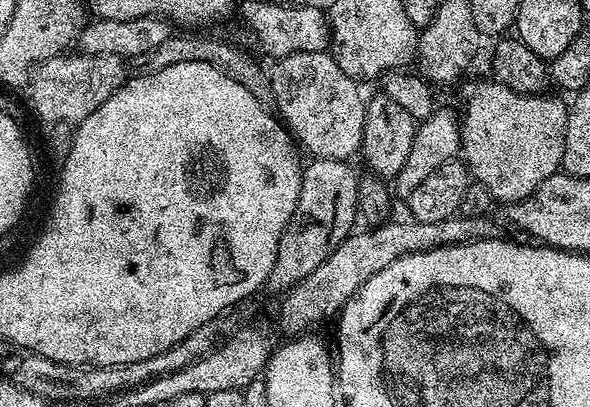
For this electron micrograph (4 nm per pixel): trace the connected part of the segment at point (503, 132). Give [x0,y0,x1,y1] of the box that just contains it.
[460,78,567,204]

